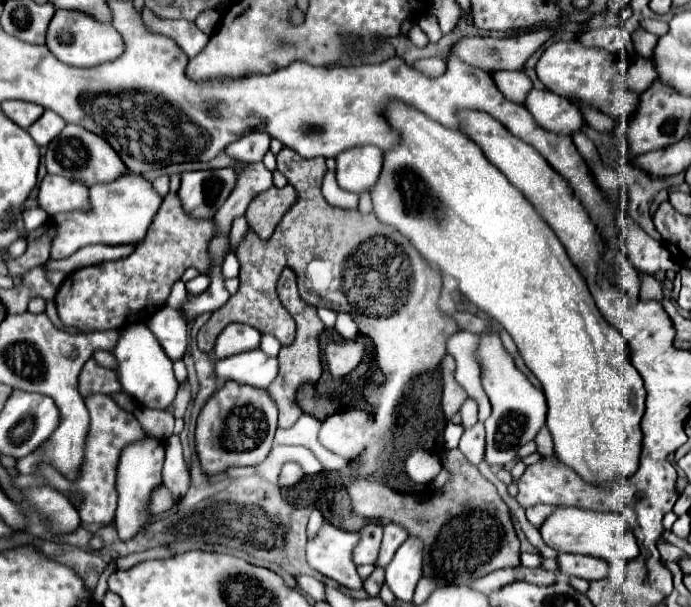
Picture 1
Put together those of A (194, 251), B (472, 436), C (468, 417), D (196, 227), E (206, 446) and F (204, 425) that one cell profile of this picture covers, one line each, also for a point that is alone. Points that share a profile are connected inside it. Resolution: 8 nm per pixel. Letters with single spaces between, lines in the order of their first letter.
A D
B
C
E F

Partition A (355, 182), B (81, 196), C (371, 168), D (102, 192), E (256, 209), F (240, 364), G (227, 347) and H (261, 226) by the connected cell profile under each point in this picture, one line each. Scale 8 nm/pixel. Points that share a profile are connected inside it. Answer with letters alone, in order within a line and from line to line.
A C
B
D
E H
F
G

